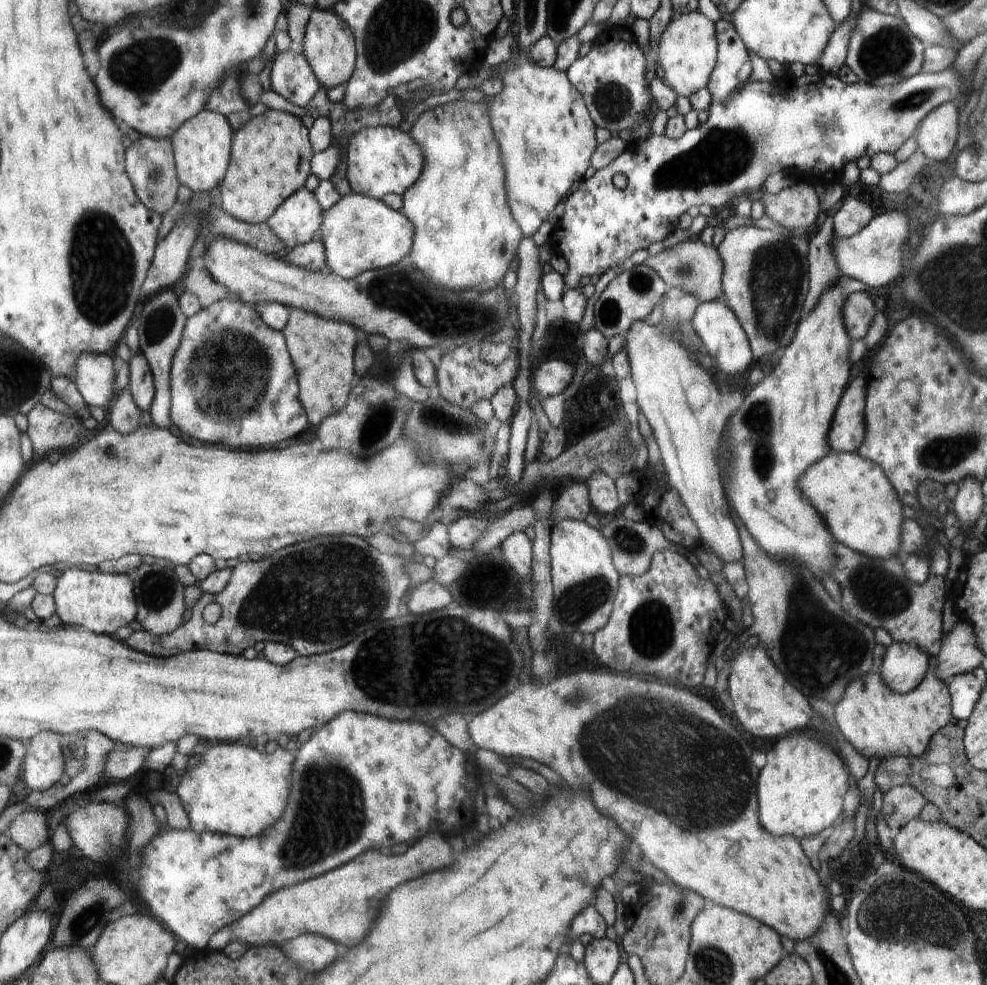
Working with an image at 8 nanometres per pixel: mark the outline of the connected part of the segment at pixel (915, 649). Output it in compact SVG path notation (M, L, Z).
M892 643L886 647L878 672L896 694L908 694L922 684L931 664L926 650L914 644Z

